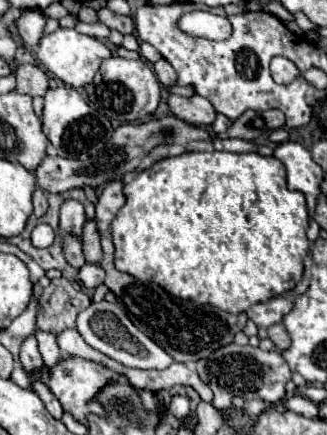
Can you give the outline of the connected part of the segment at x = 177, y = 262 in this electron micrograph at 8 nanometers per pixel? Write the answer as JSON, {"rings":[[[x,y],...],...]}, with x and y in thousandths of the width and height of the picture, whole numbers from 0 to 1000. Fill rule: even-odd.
{"rings":[[[593,347],[557,352],[544,361],[508,361],[471,375],[459,389],[428,393],[391,425],[379,425],[385,467],[361,485],[343,513],[343,554],[355,568],[355,614],[428,646],[471,646],[502,669],[544,687],[575,687],[606,701],[648,701],[691,720],[740,720],[777,697],[801,697],[856,678],[869,669],[899,664],[930,632],[930,595],[948,572],[948,554],[936,549],[942,526],[942,485],[936,457],[917,439],[887,439],[875,430],[875,389],[844,361],[801,361],[789,352],[691,352],[691,347]]]}

